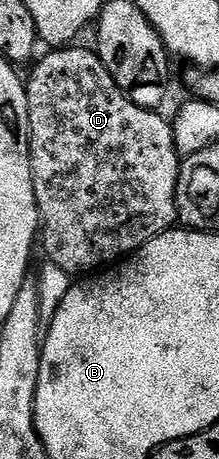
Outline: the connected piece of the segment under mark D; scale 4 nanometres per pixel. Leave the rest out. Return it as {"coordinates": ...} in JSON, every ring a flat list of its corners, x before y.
{"coordinates":[[51,48,47,57,33,66,30,81,28,77,25,82,30,166,45,260,71,275,94,275,129,257,156,235,175,228,182,161,173,124,167,118,165,121,161,112,132,103,93,48,74,48]]}

